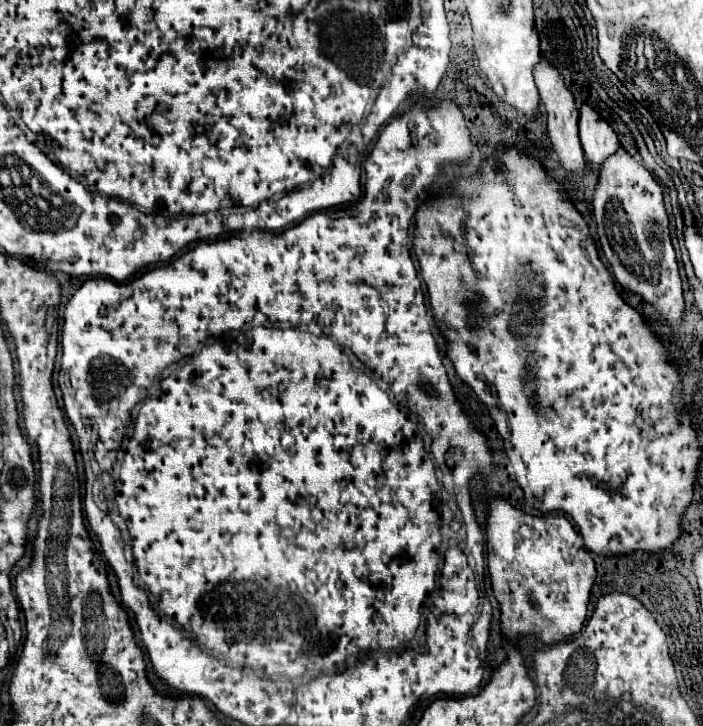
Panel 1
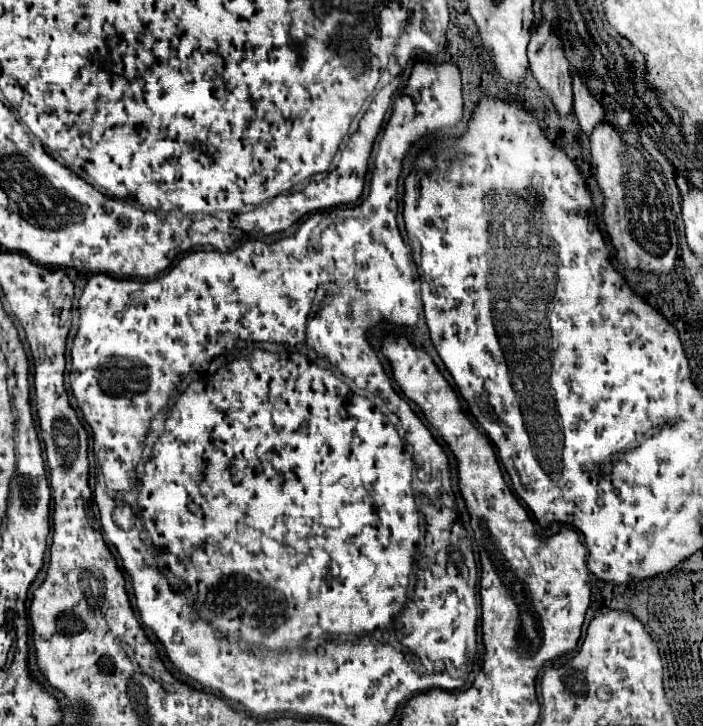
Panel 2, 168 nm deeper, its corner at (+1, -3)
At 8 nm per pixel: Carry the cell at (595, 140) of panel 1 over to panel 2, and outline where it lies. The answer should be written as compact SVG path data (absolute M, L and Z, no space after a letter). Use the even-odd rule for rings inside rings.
M573 75L573 111L579 121L581 131L589 137L595 129L595 125L605 121L605 111L597 103L597 99L589 93L589 89L583 85L579 75Z

